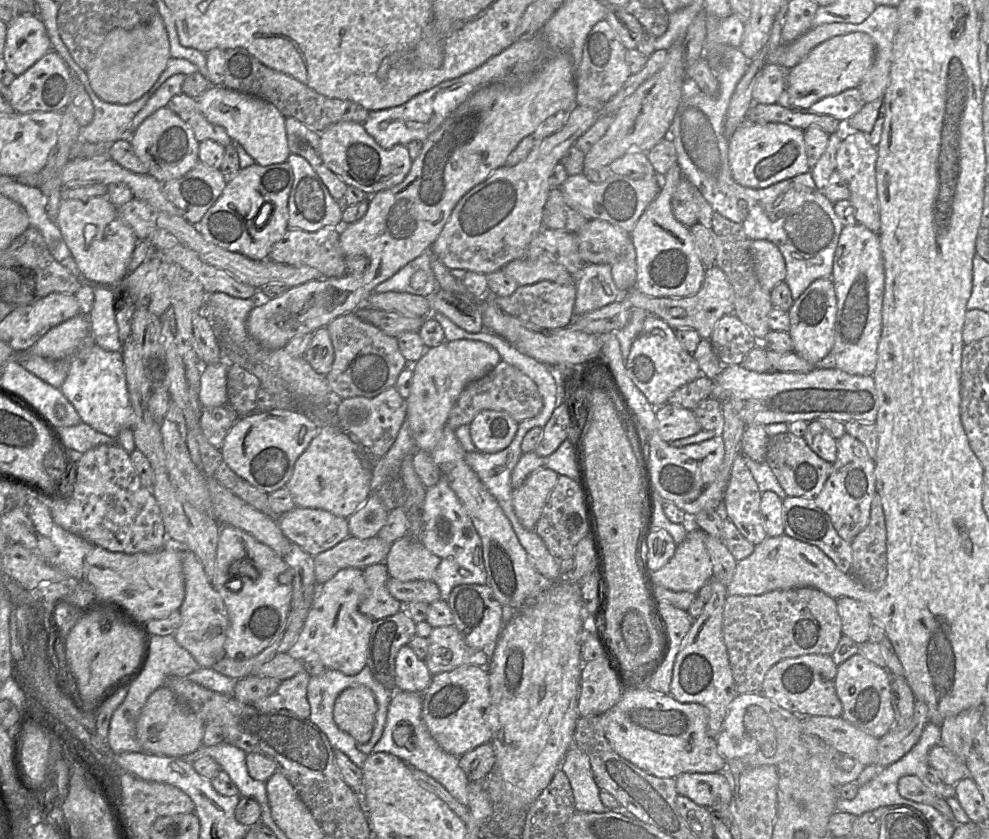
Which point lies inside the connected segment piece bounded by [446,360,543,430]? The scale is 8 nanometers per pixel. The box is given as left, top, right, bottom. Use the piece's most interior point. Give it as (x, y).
(505, 388)

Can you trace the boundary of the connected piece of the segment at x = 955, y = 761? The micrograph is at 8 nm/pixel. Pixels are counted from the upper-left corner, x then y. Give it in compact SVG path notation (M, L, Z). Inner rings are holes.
M941 743L929 751L928 763L941 772L943 783L948 785L955 786L961 779L969 776L965 762Z

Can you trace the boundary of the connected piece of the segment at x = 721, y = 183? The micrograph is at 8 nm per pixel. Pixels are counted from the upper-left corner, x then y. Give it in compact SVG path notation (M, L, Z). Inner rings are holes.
M709 45L705 59L719 82L719 92L714 97L701 91L691 96L683 97L682 95L669 129L671 141L677 151L677 164L681 169L682 177L690 181L701 192L716 212L740 224L750 240L768 240L779 248L786 264L784 282L788 285L792 298L796 300L816 279L832 277L834 255L844 225L834 211L834 203L817 188L810 171L767 188L749 188L735 182L729 166L729 139L724 134L724 119L731 96L737 83L745 74L750 60L739 47L730 45Z

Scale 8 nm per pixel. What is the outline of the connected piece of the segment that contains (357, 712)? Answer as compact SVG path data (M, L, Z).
M363 685L350 687L335 700L333 718L339 729L366 744L372 737L377 709L371 689Z

